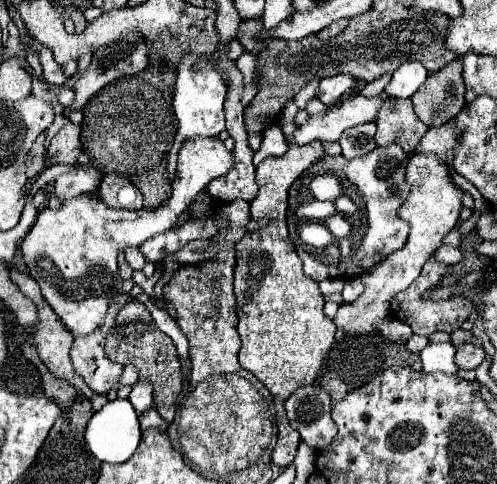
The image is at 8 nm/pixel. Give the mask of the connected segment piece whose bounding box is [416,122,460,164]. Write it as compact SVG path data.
M448 122L440 128L430 128L422 142L418 144L416 152L436 154L442 162L450 164L454 158L454 146L458 144L458 138L460 138L458 126L454 122Z

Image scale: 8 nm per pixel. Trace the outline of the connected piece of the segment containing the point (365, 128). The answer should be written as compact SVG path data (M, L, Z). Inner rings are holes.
M366 122L366 124L362 124L362 126L348 128L348 130L340 136L342 156L350 160L350 158L364 156L364 154L372 152L372 150L376 148L374 132L376 132L376 124L374 124L374 122Z

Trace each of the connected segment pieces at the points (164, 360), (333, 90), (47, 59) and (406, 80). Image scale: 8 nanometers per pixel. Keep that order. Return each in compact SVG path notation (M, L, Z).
M132 300L126 308L122 308L114 328L110 328L106 336L106 354L118 364L134 364L138 368L138 380L146 380L154 386L154 402L164 402L170 406L180 398L182 366L176 354L176 346L170 336L158 330L148 308L142 302Z
M346 74L322 78L322 80L318 82L316 98L318 98L324 106L334 106L352 86L354 86L354 78L352 78L352 76L346 76Z
M32 40L32 46L40 54L40 62L42 62L42 68L44 68L44 80L48 80L50 84L64 84L68 80L68 76L64 76L64 68L54 62L52 52L48 48L42 48L42 44L38 44L36 40Z
M404 62L386 86L390 98L410 98L426 80L428 70L420 62Z

